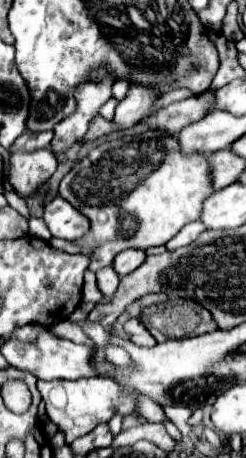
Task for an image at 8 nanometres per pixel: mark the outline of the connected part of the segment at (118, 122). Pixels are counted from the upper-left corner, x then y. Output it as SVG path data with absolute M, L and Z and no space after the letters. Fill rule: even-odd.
M131 84L125 100L119 102L119 106L115 110L113 124L123 130L135 126L149 112L149 108L153 106L155 100L157 100L157 94L153 94L153 90L139 86L139 84Z

